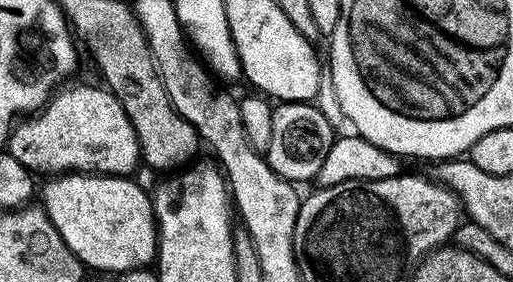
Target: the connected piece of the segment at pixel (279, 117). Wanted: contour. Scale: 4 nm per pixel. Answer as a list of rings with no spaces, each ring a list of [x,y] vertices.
[[[285,101],[277,104],[272,111],[274,128],[270,134],[270,147],[266,150],[268,166],[293,183],[311,182],[316,178],[322,163],[326,163],[326,154],[334,140],[327,115],[316,107],[306,101]]]

